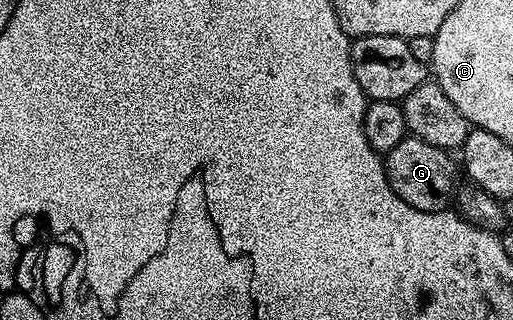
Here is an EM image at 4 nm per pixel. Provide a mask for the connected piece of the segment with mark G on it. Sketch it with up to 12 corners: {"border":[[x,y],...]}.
{"border":[[407,137],[384,152],[387,181],[407,205],[444,211],[459,190],[442,147]]}

